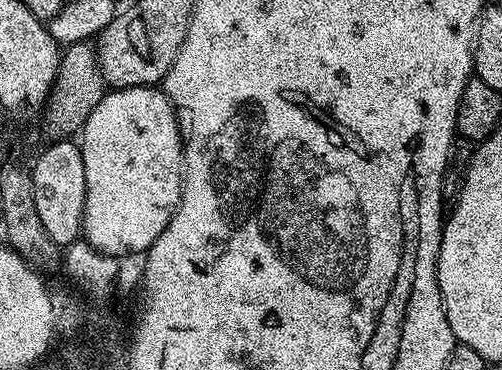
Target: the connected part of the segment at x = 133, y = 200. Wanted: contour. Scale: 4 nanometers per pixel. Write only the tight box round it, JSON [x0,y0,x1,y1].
[81,86,183,257]

